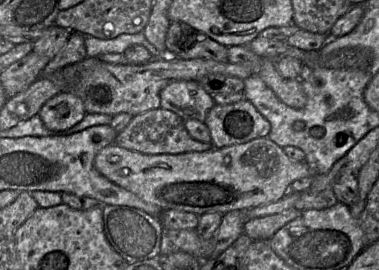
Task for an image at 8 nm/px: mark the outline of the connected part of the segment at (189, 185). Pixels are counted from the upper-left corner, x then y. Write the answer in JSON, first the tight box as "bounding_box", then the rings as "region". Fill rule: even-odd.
{"bounding_box":[94,137,315,216],"region":[[[268,137],[203,152],[157,155],[143,154],[113,143],[97,153],[94,167],[111,182],[134,193],[145,202],[160,207],[162,211],[178,210],[195,213],[198,216],[206,213],[218,212],[224,215],[235,210],[246,211],[279,201],[289,192],[294,181],[315,175],[306,161],[291,160],[284,149]]]}

